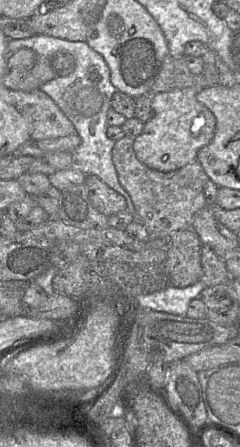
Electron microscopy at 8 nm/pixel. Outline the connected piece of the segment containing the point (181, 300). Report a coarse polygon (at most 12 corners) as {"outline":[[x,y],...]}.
{"outline":[[197,281],[185,288],[170,285],[125,300],[128,305],[186,316],[189,302],[208,286]]}

